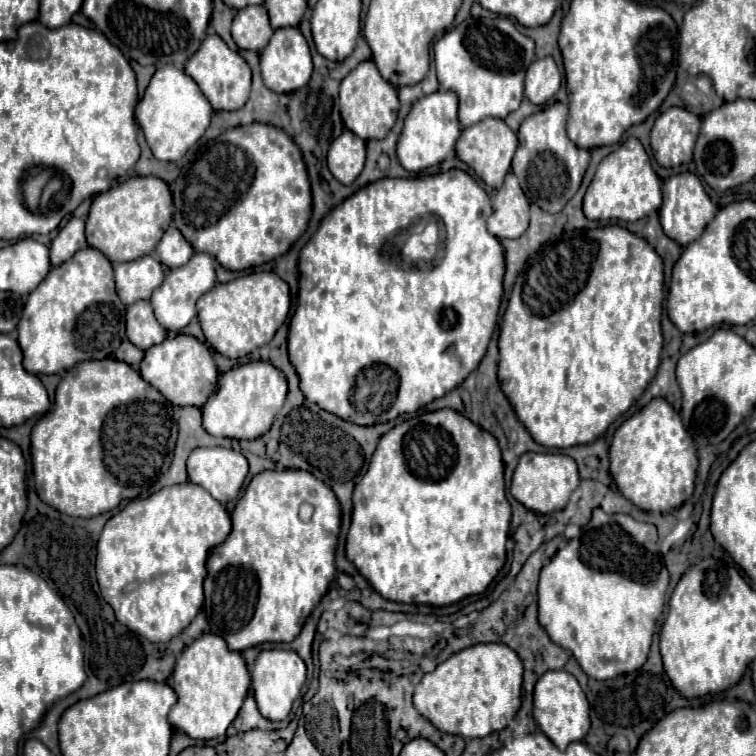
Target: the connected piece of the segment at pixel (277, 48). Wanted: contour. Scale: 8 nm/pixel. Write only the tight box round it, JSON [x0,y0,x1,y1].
[260,27,312,93]

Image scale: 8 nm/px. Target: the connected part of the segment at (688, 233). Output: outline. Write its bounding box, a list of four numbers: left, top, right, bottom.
[660,171,718,247]

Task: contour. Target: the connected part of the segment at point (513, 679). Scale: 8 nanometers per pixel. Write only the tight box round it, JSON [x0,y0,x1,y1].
[414,643,524,739]

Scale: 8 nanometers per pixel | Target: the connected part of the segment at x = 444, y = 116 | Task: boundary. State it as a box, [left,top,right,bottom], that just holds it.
[398,89,462,171]

